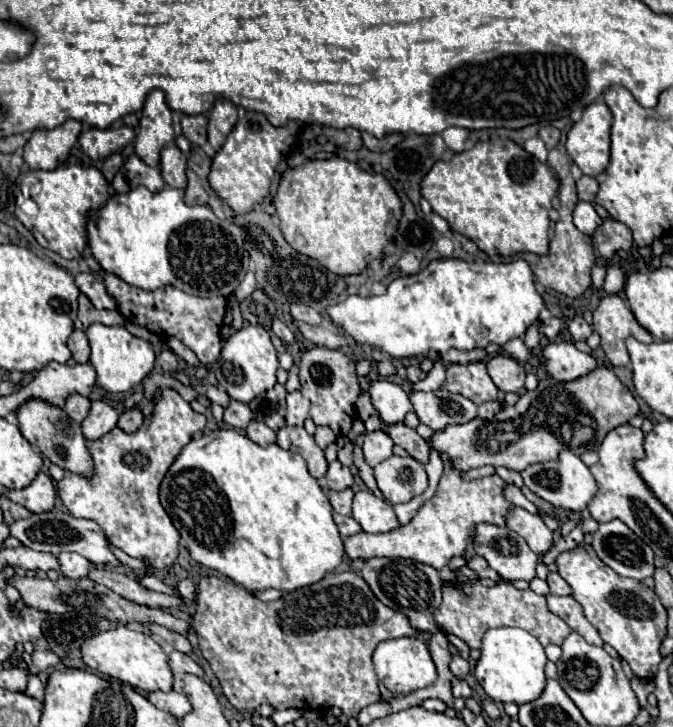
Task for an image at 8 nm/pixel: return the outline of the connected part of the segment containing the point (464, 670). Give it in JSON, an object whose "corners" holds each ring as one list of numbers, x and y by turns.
{"corners":[[454,654,452,656,452,662,450,662,450,672,456,676,456,678,464,678,468,672,470,672,470,666,466,660,462,660,460,654]]}

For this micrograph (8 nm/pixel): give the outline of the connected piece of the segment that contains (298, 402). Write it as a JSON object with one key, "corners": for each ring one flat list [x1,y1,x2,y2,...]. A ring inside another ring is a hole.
{"corners":[[300,392,286,394,286,422,288,426,302,426,310,412,310,400,304,398]]}

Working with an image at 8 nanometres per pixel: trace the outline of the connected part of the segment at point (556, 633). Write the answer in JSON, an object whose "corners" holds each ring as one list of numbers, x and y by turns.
{"corners":[[452,570,450,578,444,580,442,604,436,610,434,620,444,634,458,636,470,648,480,648,484,632,498,626,518,626,530,632,532,636,536,636,542,646,548,646,548,644,560,646,564,638,572,632,572,628,562,618,558,618,548,610,546,598,532,592,530,588,518,590,512,584,496,584,494,588,486,588,460,576,462,576,460,570]]}

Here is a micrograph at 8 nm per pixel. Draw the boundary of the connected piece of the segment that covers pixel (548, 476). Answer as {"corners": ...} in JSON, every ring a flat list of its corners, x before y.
{"corners":[[562,450,558,460,554,462,544,462,544,464,534,464,534,466,528,466,524,472,522,472,522,478,524,478,524,484,534,492,538,494,540,498,552,502,554,506,558,508,566,508,568,512,582,512,588,508,588,502,592,500,592,496,596,496,598,492,598,486,596,486,596,480,592,476,592,472,588,470,588,466,576,456,572,454,570,450]]}

